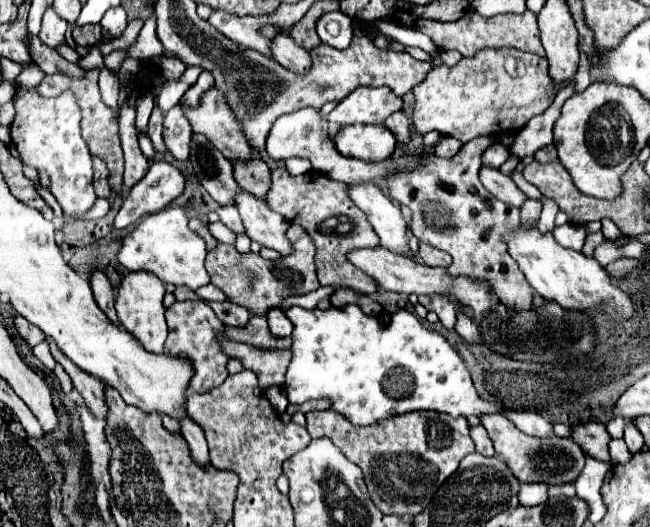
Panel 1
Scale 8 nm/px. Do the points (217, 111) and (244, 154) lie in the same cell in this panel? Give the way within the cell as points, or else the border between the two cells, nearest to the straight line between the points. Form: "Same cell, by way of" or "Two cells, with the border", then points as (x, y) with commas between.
Same cell, by way of (236, 135)

